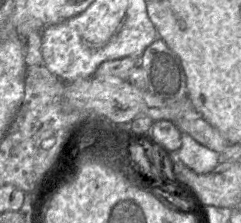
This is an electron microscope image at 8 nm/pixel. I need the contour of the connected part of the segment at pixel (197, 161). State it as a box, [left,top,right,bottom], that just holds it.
[176,133,220,174]

